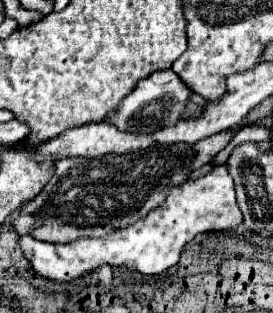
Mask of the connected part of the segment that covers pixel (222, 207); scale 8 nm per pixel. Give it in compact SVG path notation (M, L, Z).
M217 166L211 174L185 182L179 190L171 190L163 206L151 210L145 222L125 226L111 234L111 238L79 238L71 244L47 244L35 240L31 234L19 238L23 256L29 260L33 270L45 278L57 282L71 282L73 278L97 270L103 264L137 270L141 274L161 274L179 262L183 246L201 232L213 230L235 230L243 222L243 214L235 200L235 186L227 166Z

